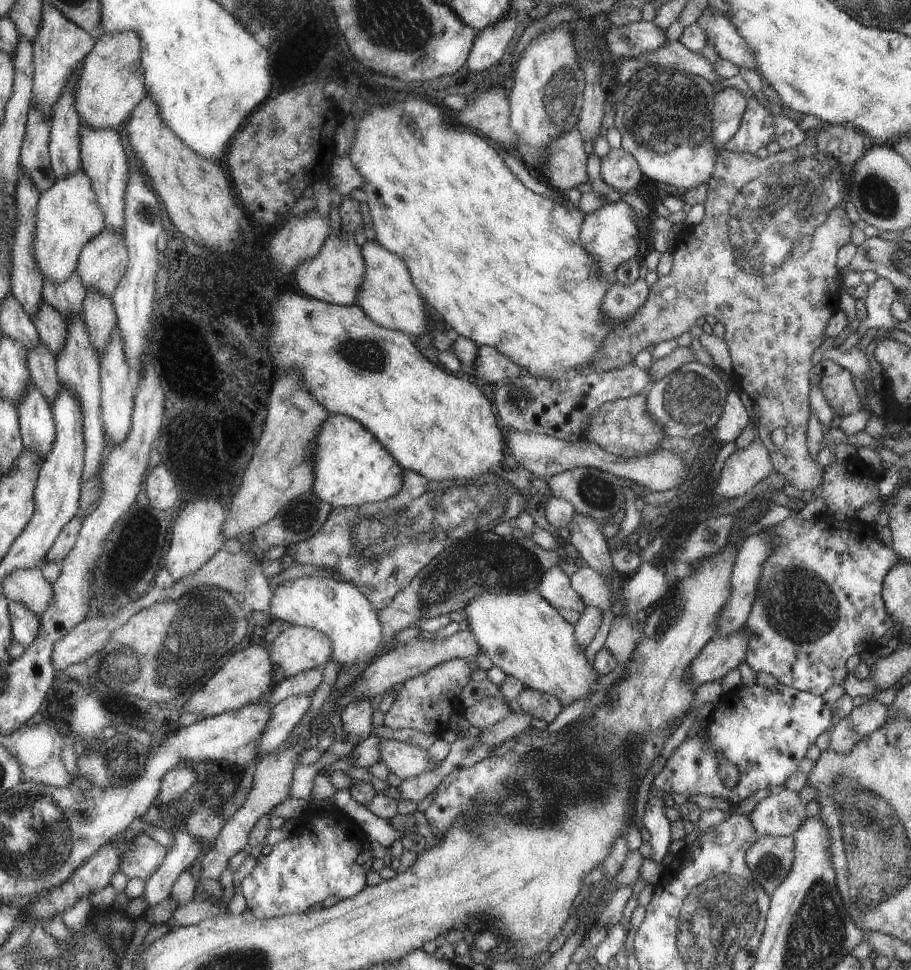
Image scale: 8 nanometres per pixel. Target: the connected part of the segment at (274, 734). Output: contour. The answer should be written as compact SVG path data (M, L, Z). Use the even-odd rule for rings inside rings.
M312 694L291 695L271 707L270 720L266 724L261 739L258 740L257 760L273 752L286 740L294 726L305 714Z

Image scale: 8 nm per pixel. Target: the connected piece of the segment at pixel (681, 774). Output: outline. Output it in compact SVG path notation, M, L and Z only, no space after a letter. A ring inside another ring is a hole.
M777 683L771 689L757 685L743 685L722 693L715 702L709 719L705 725L707 737L702 741L696 740L696 736L687 737L672 754L665 760L661 771L654 774L653 780L648 788L648 799L644 806L642 822L647 832L649 832L648 844L651 848L651 860L661 862L663 856L667 853L667 846L670 844L670 827L664 812L661 810L659 792L661 793L684 793L684 794L705 794L713 798L723 798L728 800L731 806L736 805L749 794L761 790L761 788L771 788L783 786L783 780L795 772L797 764L805 756L805 750L809 744L815 742L817 734L823 732L825 728L831 728L833 724L831 719L832 711L829 706L823 702L821 697L815 696L805 691L798 691L791 687ZM717 752L721 756L736 766L739 773L739 780L731 787L727 788L721 783L717 776Z

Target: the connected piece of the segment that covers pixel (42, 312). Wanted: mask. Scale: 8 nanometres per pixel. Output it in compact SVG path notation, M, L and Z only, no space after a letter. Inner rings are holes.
M44 300L42 307L34 314L33 322L38 328L40 340L57 356L68 339L68 324L64 316Z

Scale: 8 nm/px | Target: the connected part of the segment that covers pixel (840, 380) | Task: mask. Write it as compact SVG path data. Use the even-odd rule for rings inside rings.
M841 369L837 374L821 377L818 385L831 408L843 416L859 411L861 408L867 408L859 402L859 396L851 378L849 371Z

